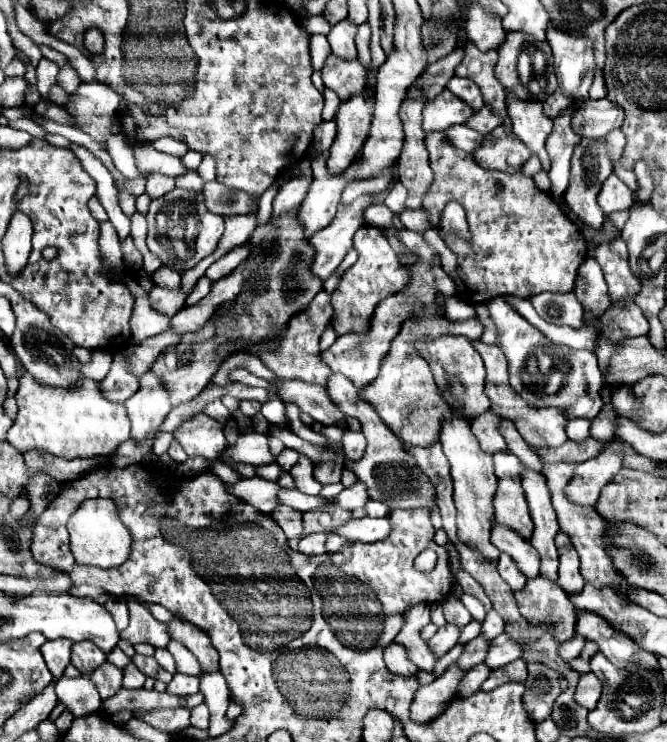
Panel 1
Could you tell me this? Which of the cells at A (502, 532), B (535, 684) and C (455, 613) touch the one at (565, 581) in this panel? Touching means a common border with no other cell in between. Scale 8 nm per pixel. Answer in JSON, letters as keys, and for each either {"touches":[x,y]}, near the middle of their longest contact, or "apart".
{"A":"apart","B":"apart","C":"apart"}

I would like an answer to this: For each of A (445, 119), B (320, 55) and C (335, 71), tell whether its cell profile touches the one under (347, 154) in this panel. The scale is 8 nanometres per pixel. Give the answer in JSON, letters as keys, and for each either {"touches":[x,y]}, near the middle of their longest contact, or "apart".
{"A":"apart","B":"apart","C":{"touches":[351,97]}}

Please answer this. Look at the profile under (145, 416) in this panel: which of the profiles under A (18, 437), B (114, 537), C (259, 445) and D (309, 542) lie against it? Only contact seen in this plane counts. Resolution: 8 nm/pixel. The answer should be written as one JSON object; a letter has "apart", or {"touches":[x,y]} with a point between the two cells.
{"A":{"touches":[128,420]},"B":"apart","C":"apart","D":"apart"}

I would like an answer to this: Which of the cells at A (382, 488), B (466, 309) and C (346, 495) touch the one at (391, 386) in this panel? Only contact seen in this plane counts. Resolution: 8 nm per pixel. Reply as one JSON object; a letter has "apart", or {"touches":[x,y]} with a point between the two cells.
{"A":{"touches":[380,417]},"B":{"touches":[459,321]},"C":"apart"}

